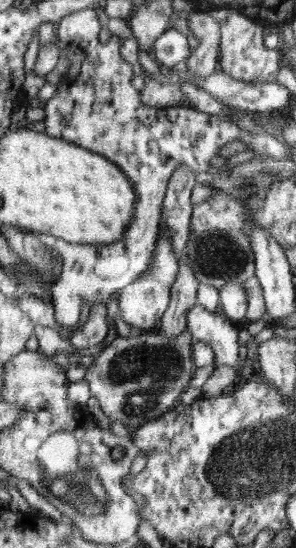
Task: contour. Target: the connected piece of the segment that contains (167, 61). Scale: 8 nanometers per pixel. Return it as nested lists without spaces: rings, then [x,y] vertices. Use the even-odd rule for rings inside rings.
[[[168,28],[155,41],[152,52],[153,58],[167,71],[174,67],[183,66],[190,57],[189,39],[185,33],[175,28]]]

